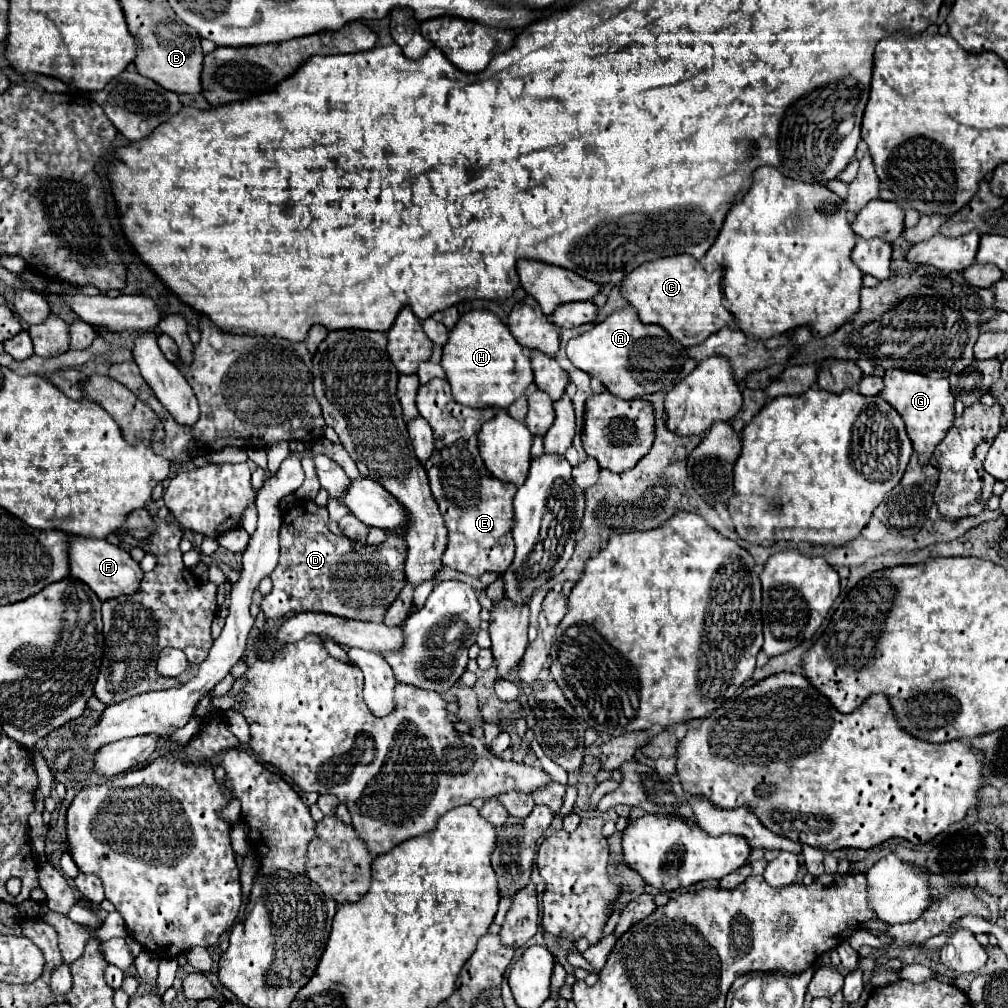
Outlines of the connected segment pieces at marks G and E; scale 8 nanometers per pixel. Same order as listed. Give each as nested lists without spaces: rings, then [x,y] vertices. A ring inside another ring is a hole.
[[[888,369],[884,373],[884,389],[880,391],[880,397],[892,403],[892,407],[896,407],[896,411],[902,415],[920,463],[928,463],[936,443],[944,439],[954,419],[954,399],[950,393],[948,379],[932,379],[928,375],[920,375],[914,371]]]
[[[432,379],[430,383],[422,385],[418,389],[416,407],[418,407],[420,415],[430,423],[436,443],[440,443],[440,445],[436,445],[438,457],[430,455],[430,459],[424,463],[424,469],[430,479],[432,495],[438,503],[438,509],[448,527],[448,545],[442,555],[442,565],[452,567],[470,577],[480,577],[484,571],[494,571],[494,573],[504,571],[504,567],[508,567],[508,563],[512,563],[512,533],[510,533],[510,529],[512,529],[512,499],[514,499],[514,493],[518,487],[496,479],[486,469],[486,465],[482,463],[482,457],[478,455],[476,437],[470,437],[468,431],[472,431],[472,429],[466,429],[466,423],[472,423],[472,427],[476,431],[478,425],[482,425],[482,421],[486,421],[488,415],[492,415],[492,411],[490,409],[470,409],[470,407],[454,401],[454,397],[450,393],[450,383],[446,379]]]

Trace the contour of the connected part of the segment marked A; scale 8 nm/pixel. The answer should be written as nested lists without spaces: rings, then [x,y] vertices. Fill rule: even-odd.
[[[632,305],[614,311],[602,323],[596,323],[590,331],[570,339],[566,345],[572,365],[600,379],[602,385],[620,399],[638,399],[680,381],[686,351],[688,347],[676,343],[664,327],[644,325]]]

